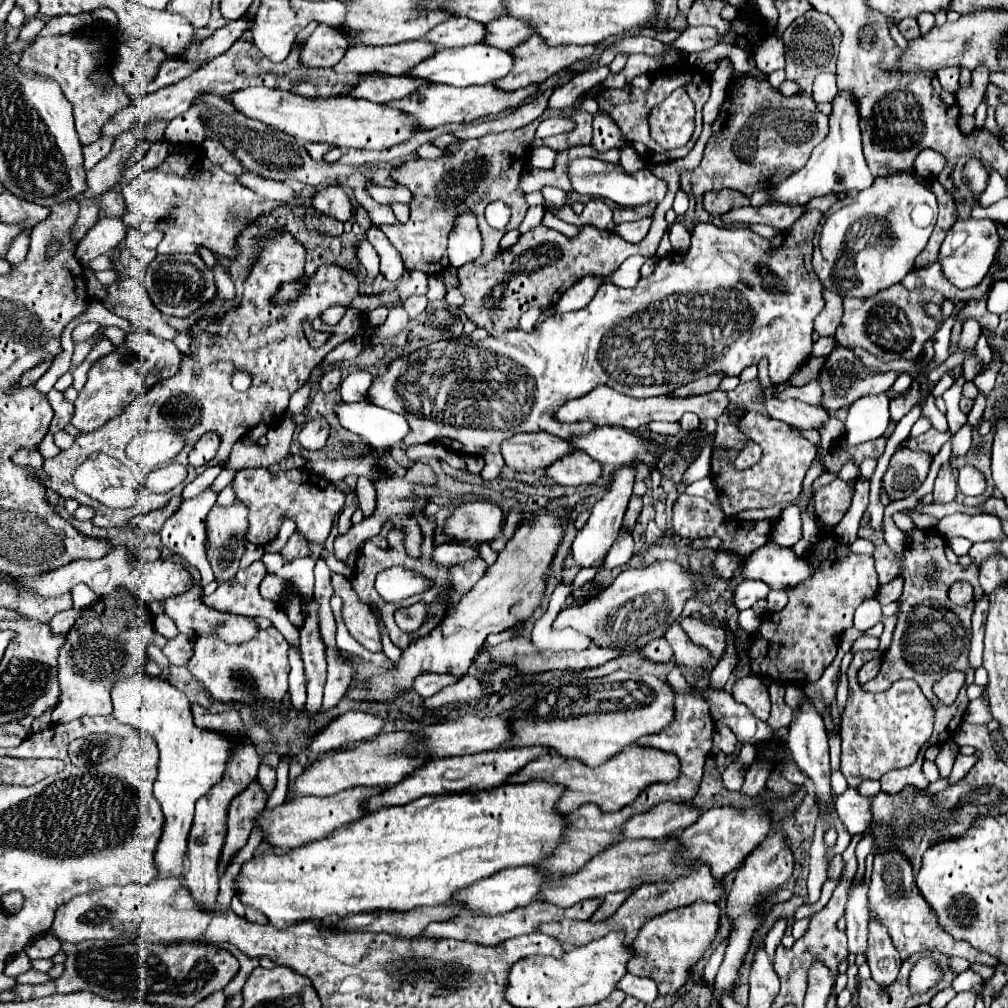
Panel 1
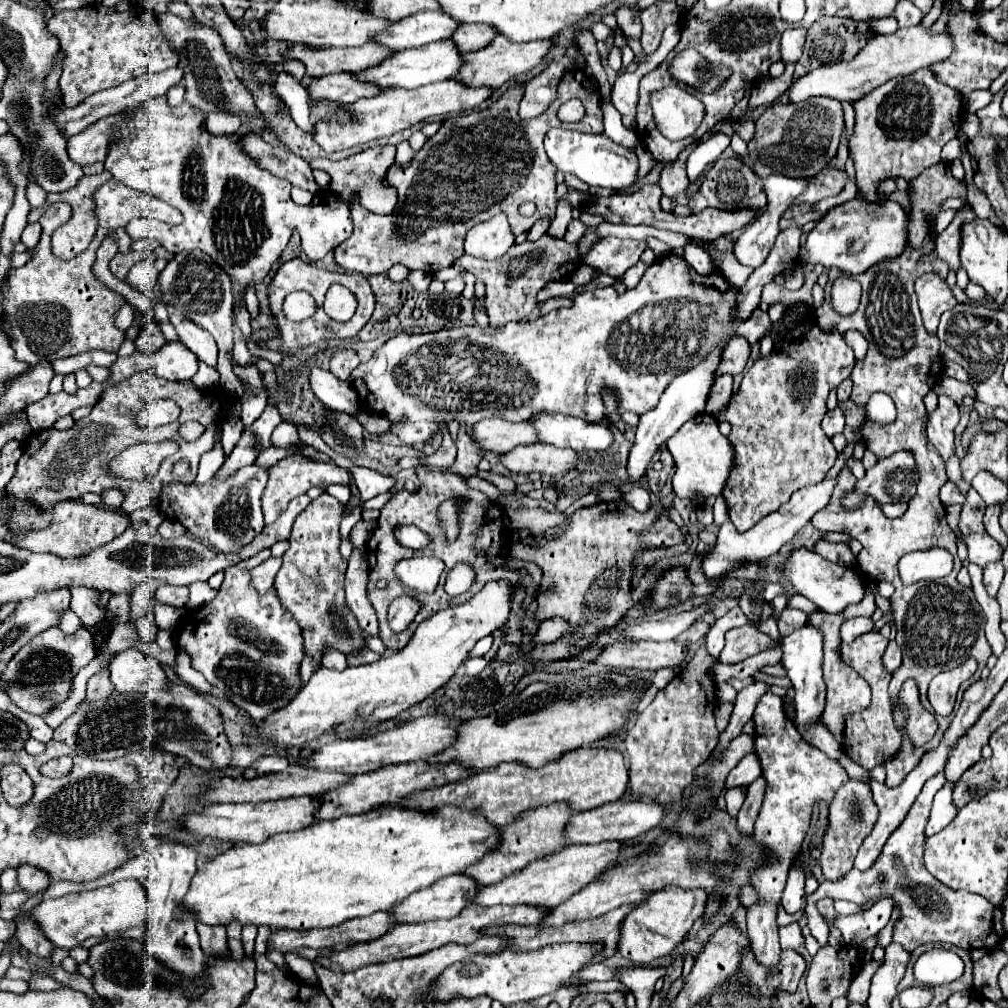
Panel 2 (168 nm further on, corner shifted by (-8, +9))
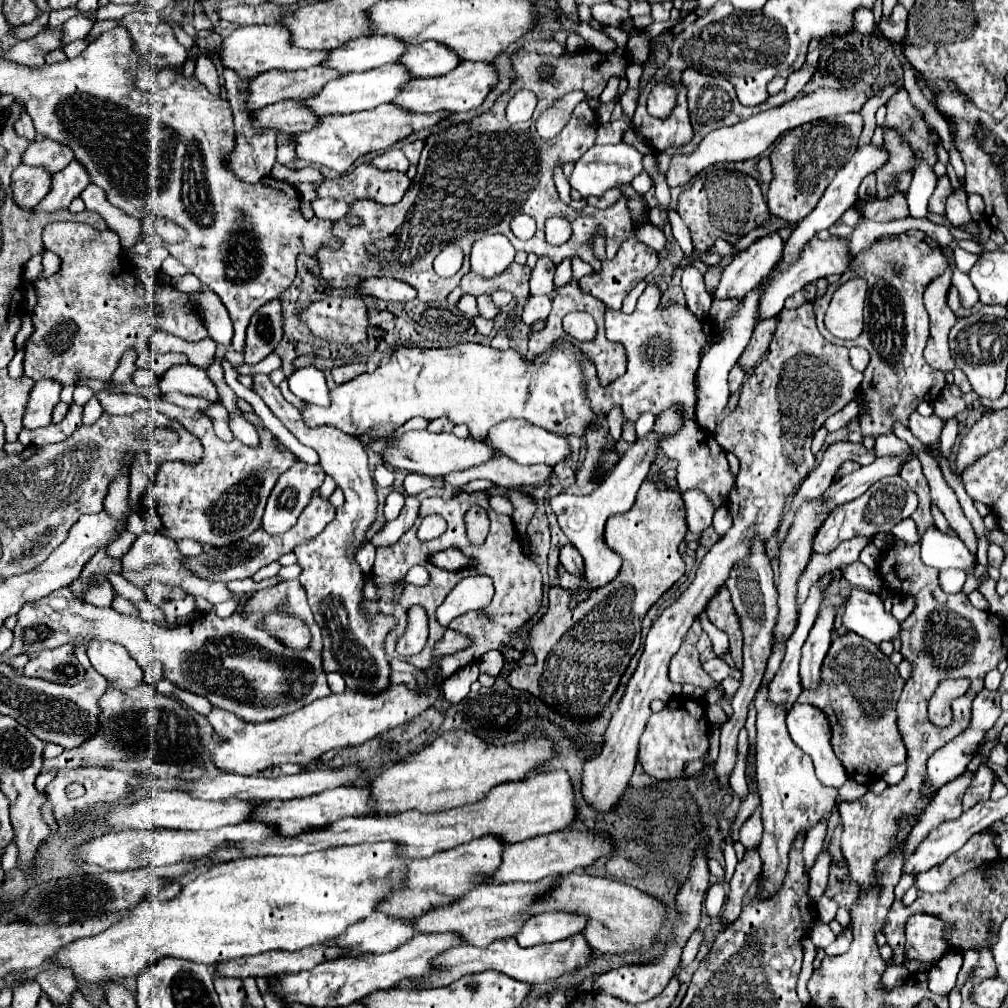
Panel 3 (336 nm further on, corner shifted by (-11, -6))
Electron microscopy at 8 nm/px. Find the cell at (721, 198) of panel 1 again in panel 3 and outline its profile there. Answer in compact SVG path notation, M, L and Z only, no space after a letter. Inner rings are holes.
M710 166L698 176L700 178L690 188L680 192L676 206L676 212L688 226L698 252L708 252L718 238L734 244L770 218L764 194L752 176L718 166Z

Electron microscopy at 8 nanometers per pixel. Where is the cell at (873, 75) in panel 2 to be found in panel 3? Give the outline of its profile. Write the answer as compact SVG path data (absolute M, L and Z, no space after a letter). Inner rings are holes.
M820 88L812 94L806 94L806 96L800 96L800 98L794 98L790 100L788 104L782 104L778 108L770 108L766 112L760 112L760 114L754 114L752 118L740 122L740 124L734 124L734 126L724 126L724 128L718 128L714 132L710 132L698 146L692 154L674 154L672 156L672 162L670 162L670 168L666 172L666 182L668 186L684 186L690 178L694 178L700 170L704 170L706 166L710 164L716 164L716 162L744 162L744 160L752 160L756 156L760 156L768 146L774 144L774 140L788 132L788 130L794 130L802 124L808 124L808 122L814 122L814 120L820 120L820 118L830 118L830 116L840 116L840 114L846 114L846 112L860 112L860 108L864 106L866 102L866 94L864 92L852 92L852 90L830 90L830 88Z

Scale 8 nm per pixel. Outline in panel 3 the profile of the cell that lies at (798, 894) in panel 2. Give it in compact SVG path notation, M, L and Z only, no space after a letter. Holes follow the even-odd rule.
M824 818L824 820L818 822L814 828L810 828L810 832L806 834L806 844L804 844L804 860L806 860L806 868L812 866L812 862L816 860L814 856L818 856L818 852L820 852L822 846L824 846L826 824L828 824L828 820Z

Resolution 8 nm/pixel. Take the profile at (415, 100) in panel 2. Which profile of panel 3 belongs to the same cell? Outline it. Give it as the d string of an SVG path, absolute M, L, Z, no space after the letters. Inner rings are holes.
M380 104L378 108L372 108L372 110L360 110L352 114L342 114L342 116L326 116L318 120L318 124L310 132L294 134L292 138L296 142L294 152L296 152L296 158L308 160L344 174L356 162L358 156L374 152L374 150L390 148L392 144L396 144L398 140L404 140L412 132L438 124L448 114L450 112L412 114L412 112L400 110L394 104Z

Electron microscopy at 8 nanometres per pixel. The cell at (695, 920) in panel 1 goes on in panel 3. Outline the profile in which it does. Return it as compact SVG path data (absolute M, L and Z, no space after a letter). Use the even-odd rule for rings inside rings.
M586 872L562 874L562 880L558 880L558 892L554 892L554 896L550 896L550 900L538 908L538 914L552 910L582 912L584 916L590 916L582 934L586 936L586 942L600 952L648 950L664 916L664 904L646 892L624 882L590 876Z

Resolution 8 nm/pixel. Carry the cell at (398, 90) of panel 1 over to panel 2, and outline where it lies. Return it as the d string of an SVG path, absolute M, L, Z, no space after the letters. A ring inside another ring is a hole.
M335 73L327 77L313 79L307 87L311 97L315 99L331 99L339 103L355 103L361 97L371 97L375 93L383 93L383 89L375 89L375 85L367 85L365 81L355 81L353 73Z

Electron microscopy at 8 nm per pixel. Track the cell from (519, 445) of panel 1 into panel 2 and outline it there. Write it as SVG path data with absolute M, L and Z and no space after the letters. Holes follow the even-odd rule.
M483 419L475 423L473 427L475 441L485 449L493 453L507 453L519 445L535 443L535 429L531 429L531 423L511 423L505 419Z

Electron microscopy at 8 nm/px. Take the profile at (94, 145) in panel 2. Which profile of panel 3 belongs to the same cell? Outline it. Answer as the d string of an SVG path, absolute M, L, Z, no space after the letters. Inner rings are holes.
M72 160L64 170L52 176L52 188L44 200L36 206L38 212L58 212L68 210L70 202L80 196L80 192L90 184L90 176L82 164Z

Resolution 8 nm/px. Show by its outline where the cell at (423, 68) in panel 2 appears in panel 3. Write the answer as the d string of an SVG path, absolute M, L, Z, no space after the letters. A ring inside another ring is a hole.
M384 64L366 72L356 72L356 74L344 74L338 80L330 80L330 84L322 86L322 92L318 96L308 96L302 100L304 106L308 106L312 112L318 116L334 116L334 114L350 114L358 110L368 110L376 108L384 102L390 102L396 98L406 82L410 82L412 76L400 66L400 64Z

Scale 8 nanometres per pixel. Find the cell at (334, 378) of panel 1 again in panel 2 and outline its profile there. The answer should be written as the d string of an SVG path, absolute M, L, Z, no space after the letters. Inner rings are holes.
M337 349L335 355L331 357L331 373L339 379L347 379L351 369L355 369L359 365L357 353L351 349Z

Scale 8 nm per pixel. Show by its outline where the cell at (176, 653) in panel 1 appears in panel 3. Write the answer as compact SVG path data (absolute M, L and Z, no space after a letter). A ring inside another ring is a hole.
M153 663L144 668L144 682L154 687L162 678L162 665Z

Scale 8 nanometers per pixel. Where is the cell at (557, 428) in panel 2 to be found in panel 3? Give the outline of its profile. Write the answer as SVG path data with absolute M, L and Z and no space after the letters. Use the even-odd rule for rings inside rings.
M502 420L494 428L490 428L484 442L490 444L494 450L502 452L504 456L510 456L518 464L548 464L548 466L554 466L570 454L570 446L562 436L546 432L544 428L538 428L534 424L528 424L526 420Z

